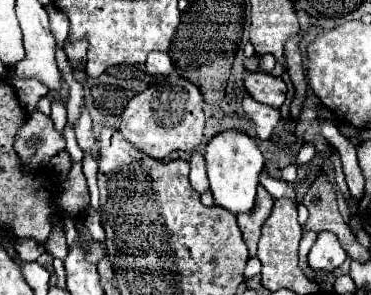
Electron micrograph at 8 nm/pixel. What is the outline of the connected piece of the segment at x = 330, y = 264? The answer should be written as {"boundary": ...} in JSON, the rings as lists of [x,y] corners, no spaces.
{"boundary":[[[323,231],[323,233],[319,233],[315,245],[311,247],[311,251],[307,255],[307,265],[313,267],[313,271],[333,271],[345,259],[347,259],[347,253],[339,245],[337,237],[329,231]]]}

